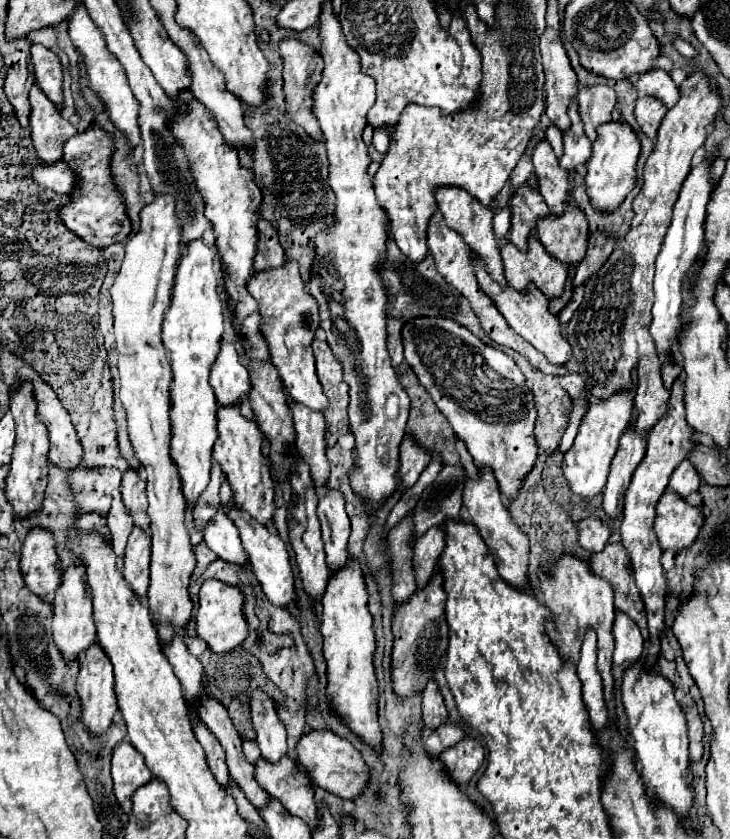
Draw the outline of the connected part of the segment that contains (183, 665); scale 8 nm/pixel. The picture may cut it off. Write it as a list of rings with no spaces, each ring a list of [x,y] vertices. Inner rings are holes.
[[[176,636],[170,644],[162,646],[166,658],[170,660],[170,664],[174,666],[176,676],[180,678],[180,684],[184,688],[184,696],[190,702],[196,694],[202,692],[202,664],[196,656],[192,656],[186,648],[186,642],[182,636]]]

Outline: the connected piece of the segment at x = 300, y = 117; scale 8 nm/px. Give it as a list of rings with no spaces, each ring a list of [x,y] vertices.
[[[290,38],[290,40],[284,40],[280,44],[280,56],[284,60],[284,72],[282,74],[284,74],[284,96],[286,96],[286,112],[288,112],[288,116],[296,124],[300,124],[308,132],[308,136],[324,142],[318,120],[312,114],[312,100],[310,100],[312,88],[320,82],[320,72],[322,72],[322,66],[324,66],[320,54],[314,48]]]

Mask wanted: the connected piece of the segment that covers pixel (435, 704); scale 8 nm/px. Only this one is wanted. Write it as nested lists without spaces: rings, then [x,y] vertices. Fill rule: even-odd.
[[[434,680],[428,682],[422,694],[422,724],[426,730],[436,730],[448,718],[442,694],[438,692],[438,684]]]

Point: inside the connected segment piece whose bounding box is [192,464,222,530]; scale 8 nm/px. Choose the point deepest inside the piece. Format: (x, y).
(209, 502)

